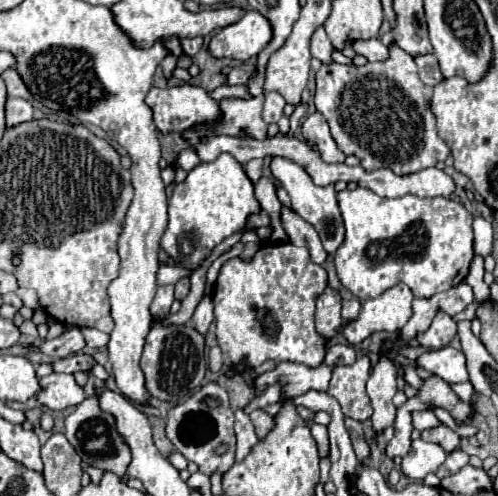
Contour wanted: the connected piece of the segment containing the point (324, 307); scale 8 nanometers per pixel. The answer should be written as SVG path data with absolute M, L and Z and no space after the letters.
M325 289L321 297L317 299L317 311L315 311L315 329L325 339L333 339L337 331L341 329L341 297L335 289Z

